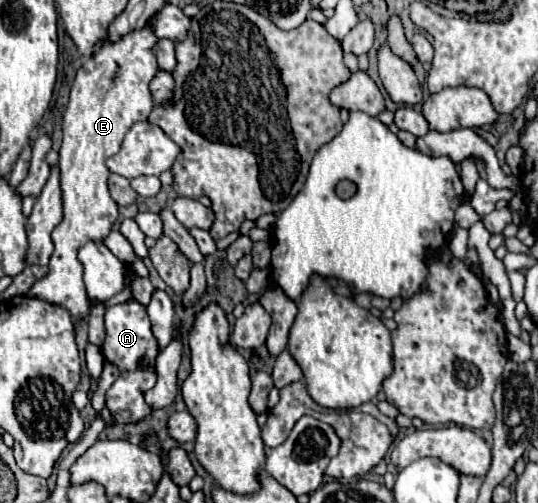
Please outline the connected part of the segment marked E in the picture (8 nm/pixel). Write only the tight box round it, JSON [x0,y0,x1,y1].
[27,23,157,317]

